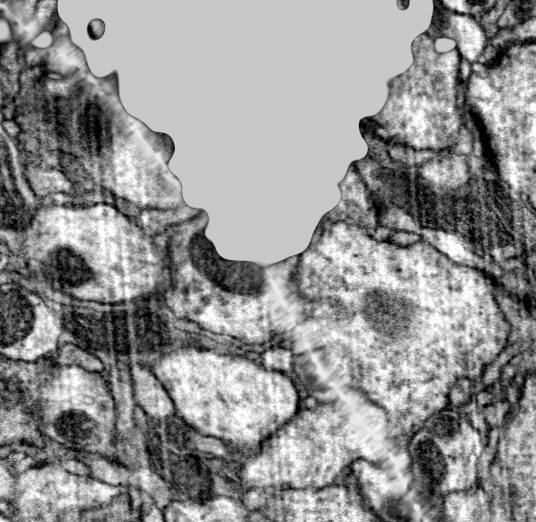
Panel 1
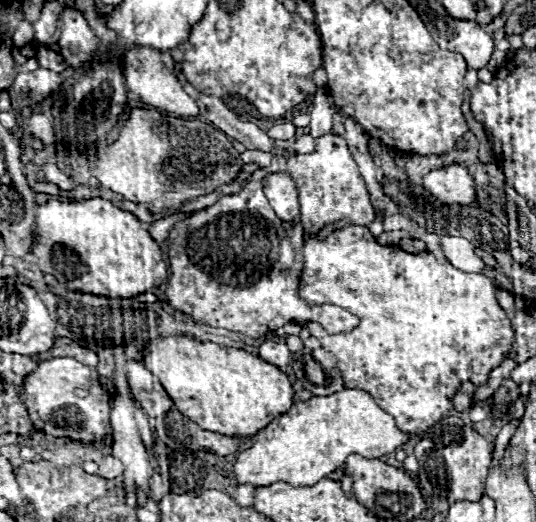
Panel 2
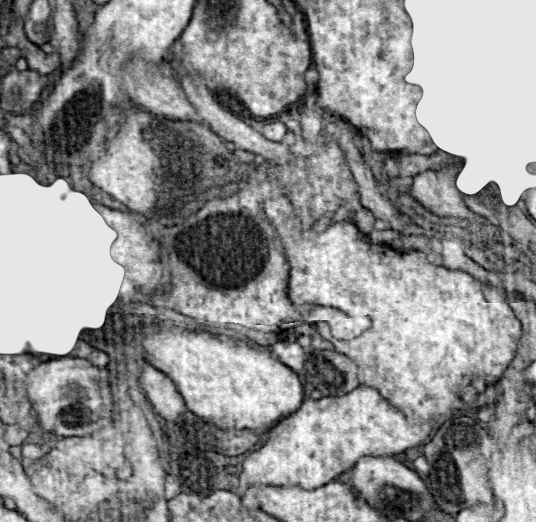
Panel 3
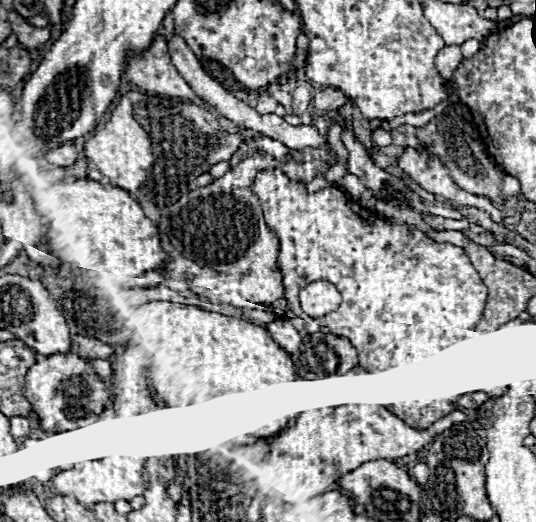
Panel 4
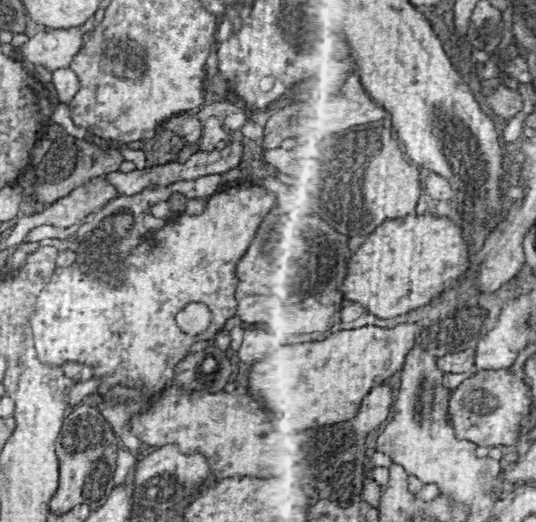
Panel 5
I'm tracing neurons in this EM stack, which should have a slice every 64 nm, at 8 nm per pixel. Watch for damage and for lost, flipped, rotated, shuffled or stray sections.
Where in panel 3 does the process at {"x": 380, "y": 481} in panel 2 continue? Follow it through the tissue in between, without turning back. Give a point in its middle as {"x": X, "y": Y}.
{"x": 393, "y": 489}

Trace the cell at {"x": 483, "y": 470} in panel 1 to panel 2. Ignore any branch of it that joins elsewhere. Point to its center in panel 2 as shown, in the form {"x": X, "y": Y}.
{"x": 507, "y": 433}

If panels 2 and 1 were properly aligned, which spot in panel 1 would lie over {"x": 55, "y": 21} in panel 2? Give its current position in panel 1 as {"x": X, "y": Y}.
{"x": 49, "y": 15}

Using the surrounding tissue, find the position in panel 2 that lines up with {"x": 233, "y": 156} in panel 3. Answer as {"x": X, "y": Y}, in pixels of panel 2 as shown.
{"x": 243, "y": 156}

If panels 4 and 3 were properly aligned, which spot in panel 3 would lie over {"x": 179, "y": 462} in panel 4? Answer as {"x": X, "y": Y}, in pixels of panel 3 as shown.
{"x": 168, "y": 432}

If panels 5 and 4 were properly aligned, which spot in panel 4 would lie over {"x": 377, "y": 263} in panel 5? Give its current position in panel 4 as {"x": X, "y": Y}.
{"x": 138, "y": 234}

